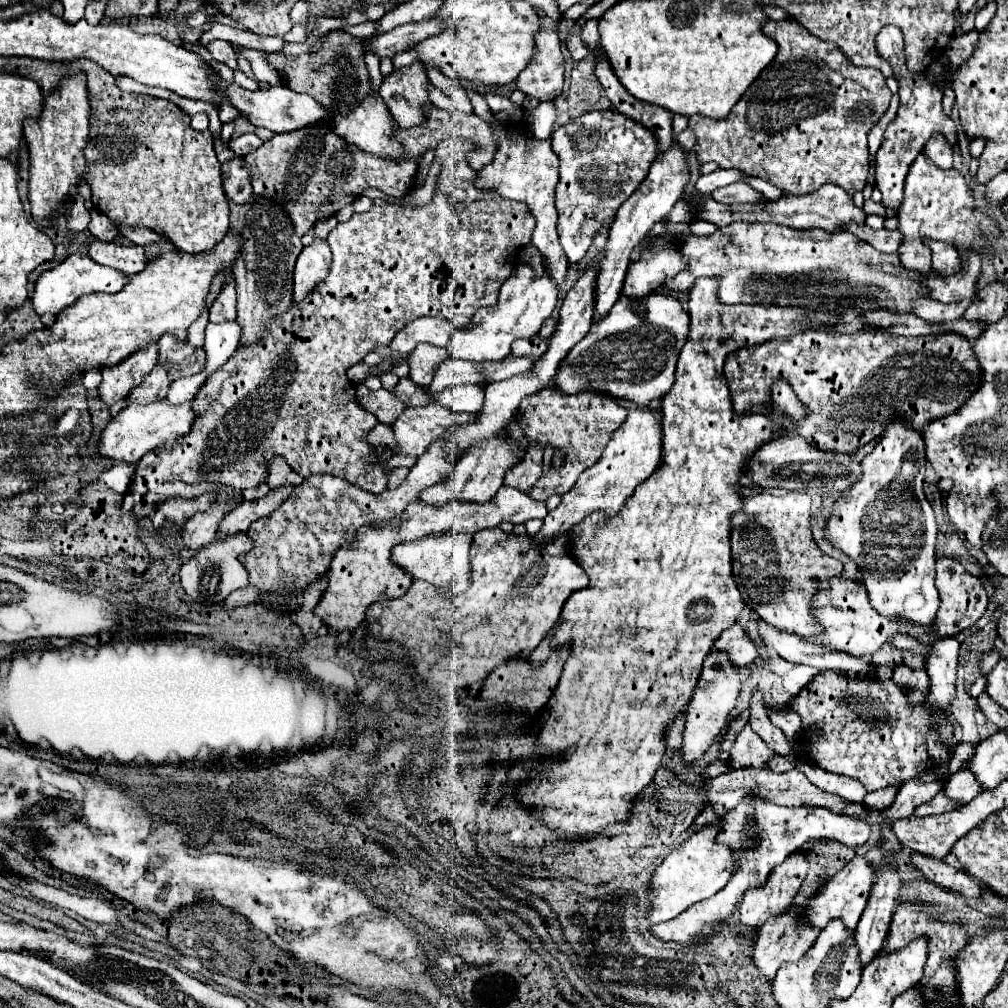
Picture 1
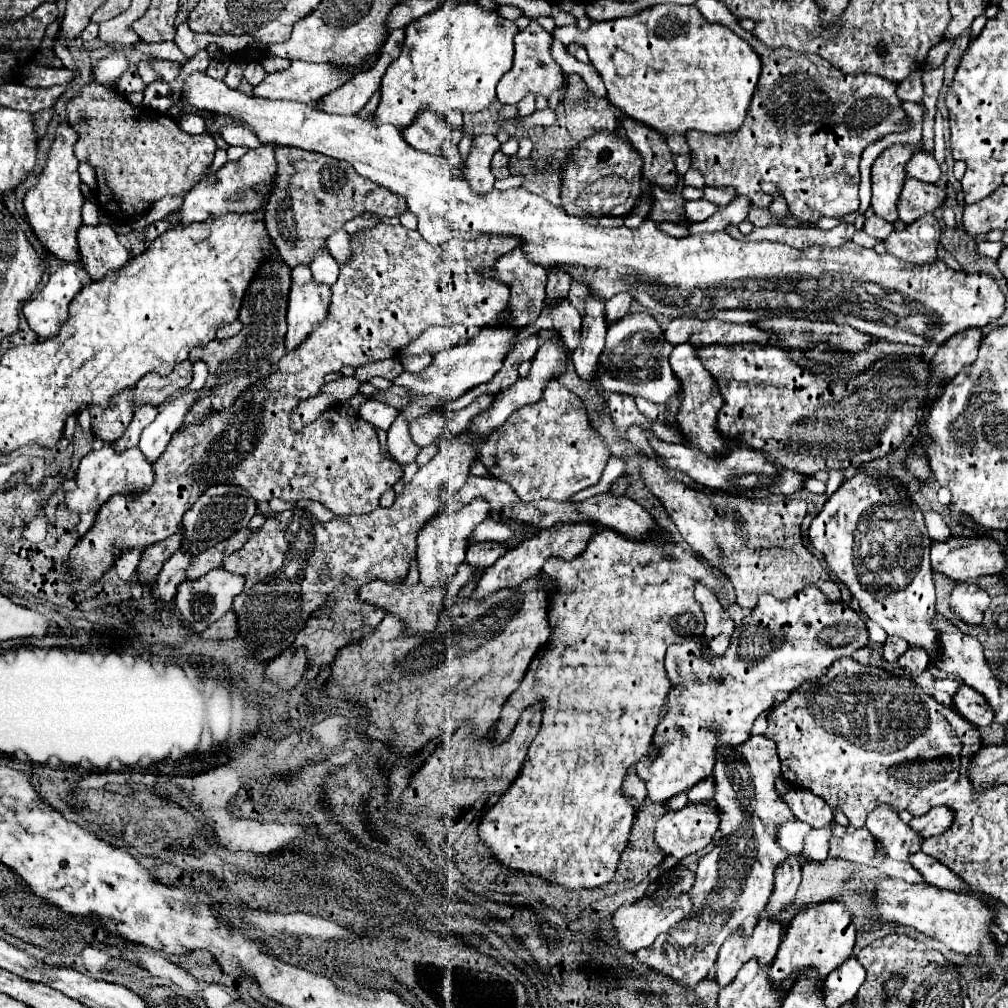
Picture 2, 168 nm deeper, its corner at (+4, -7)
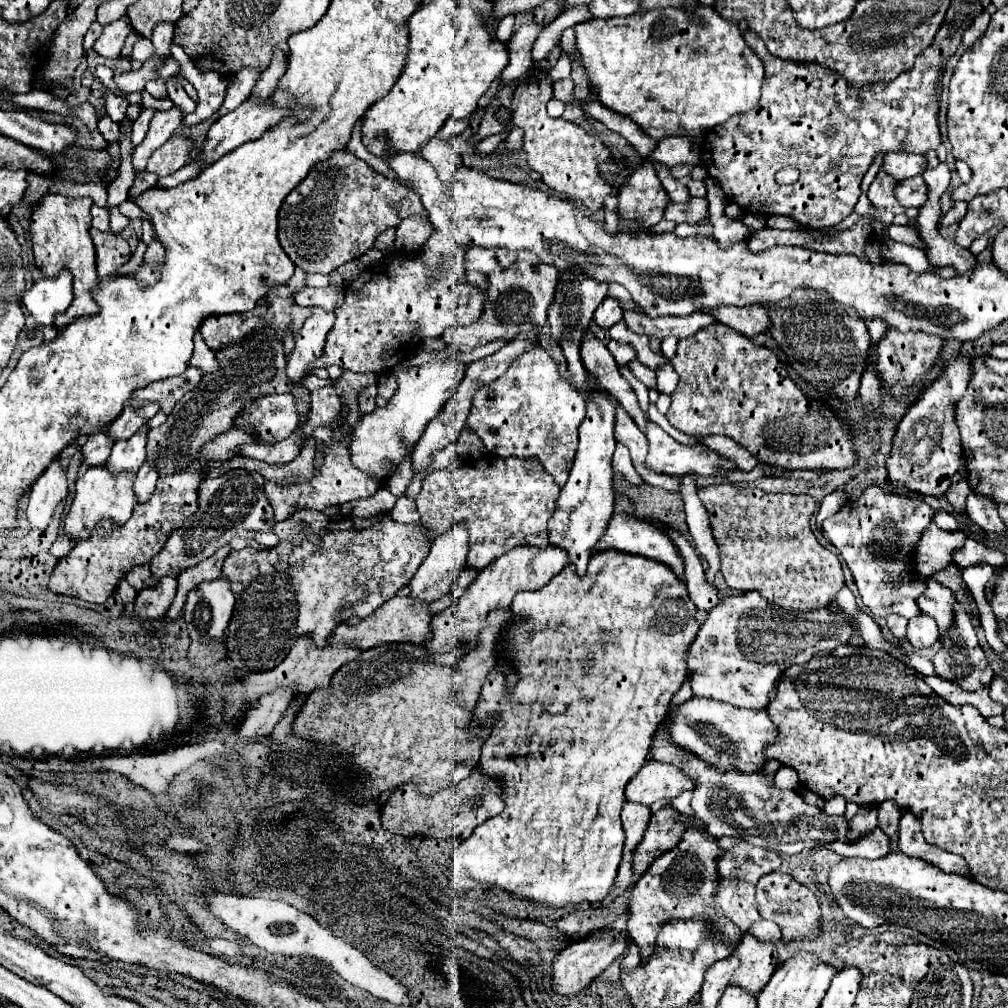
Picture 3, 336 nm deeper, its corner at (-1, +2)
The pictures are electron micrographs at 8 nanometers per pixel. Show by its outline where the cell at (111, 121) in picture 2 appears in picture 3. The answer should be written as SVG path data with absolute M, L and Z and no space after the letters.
M173 134L161 148L157 148L147 160L147 172L157 176L169 176L181 170L191 160L191 150L195 148L193 138Z

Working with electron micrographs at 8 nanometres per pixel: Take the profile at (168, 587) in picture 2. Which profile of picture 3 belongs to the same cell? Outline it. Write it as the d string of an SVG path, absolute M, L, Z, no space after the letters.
M165 576L153 588L143 588L135 600L135 614L139 618L159 618L163 616L177 592L177 578Z

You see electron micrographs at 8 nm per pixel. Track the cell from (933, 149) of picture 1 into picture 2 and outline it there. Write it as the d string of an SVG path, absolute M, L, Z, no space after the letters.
M922 151L912 155L912 159L906 163L904 171L906 171L906 177L914 177L924 183L936 183L940 177L940 165L936 163L934 155L922 153Z

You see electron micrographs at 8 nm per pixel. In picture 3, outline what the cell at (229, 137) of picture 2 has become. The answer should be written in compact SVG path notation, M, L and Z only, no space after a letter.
M251 94L239 108L235 108L233 112L227 112L225 116L221 116L209 130L207 142L203 144L203 152L199 154L199 158L205 156L207 164L213 164L215 160L219 160L221 156L225 156L227 152L231 152L233 148L249 142L249 140L257 140L263 136L265 130L273 128L275 124L279 124L279 120L283 116L287 116L289 108L287 106L275 106L271 96L267 98L259 98L257 94Z

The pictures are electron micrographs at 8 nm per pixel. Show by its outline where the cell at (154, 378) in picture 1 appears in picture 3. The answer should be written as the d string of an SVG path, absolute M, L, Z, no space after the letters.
M147 422L127 440L117 440L115 448L107 460L109 468L115 468L115 472L137 472L139 464L143 464L145 460L145 444L147 444L147 434L149 434L149 426Z

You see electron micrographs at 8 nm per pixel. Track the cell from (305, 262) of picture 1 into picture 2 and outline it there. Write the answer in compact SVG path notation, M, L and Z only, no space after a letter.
M292 285L288 297L288 333L286 333L286 351L298 349L302 341L326 319L330 305L330 287L316 285Z

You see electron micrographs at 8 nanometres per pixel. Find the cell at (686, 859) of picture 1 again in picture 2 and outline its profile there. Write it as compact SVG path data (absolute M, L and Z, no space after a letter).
M682 893L680 897L670 897L670 901L662 901L658 905L654 901L650 901L650 897L646 897L646 899L632 903L632 905L620 907L612 915L610 925L614 929L614 937L616 937L618 945L628 953L636 953L638 949L650 947L660 933L666 933L668 929L672 929L676 923L680 923L684 917L688 917L690 911L692 911L692 903L686 893Z

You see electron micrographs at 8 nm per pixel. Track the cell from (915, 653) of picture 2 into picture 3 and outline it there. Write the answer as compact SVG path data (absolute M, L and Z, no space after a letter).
M923 614L919 618L915 618L915 620L909 620L907 640L917 650L931 648L939 640L939 632L935 628L935 620L931 620L929 616L923 616Z

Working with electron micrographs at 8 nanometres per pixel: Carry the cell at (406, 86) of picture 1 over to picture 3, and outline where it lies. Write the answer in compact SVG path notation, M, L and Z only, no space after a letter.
M437 136L429 138L429 140L421 146L421 154L425 156L425 160L429 160L431 164L435 164L435 168L439 170L439 178L445 180L445 184L447 184L447 180L451 180L451 172L455 172L455 166L461 164L461 156L455 152L451 140L441 140L441 138L437 138Z

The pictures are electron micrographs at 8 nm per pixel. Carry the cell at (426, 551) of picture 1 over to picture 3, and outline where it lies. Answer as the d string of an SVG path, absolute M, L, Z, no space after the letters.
M395 596L387 600L381 608L377 608L371 616L359 620L355 626L339 624L335 632L331 634L331 642L345 642L349 646L357 646L361 650L373 648L377 644L389 644L389 642L425 642L431 636L431 614L429 614L429 602L413 598L413 596Z

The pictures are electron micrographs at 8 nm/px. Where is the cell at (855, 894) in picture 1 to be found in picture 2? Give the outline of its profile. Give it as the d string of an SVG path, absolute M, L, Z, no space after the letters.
M818 903L810 909L804 909L798 913L788 931L782 937L782 945L778 949L778 955L770 967L770 983L776 989L786 989L788 979L794 975L792 985L798 981L796 975L800 975L806 969L814 969L818 975L818 981L824 981L834 969L838 969L854 949L856 929L852 925L852 917L844 905L838 903Z

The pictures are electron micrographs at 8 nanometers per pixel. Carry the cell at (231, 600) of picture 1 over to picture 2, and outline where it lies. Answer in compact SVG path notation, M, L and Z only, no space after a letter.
M228 611L224 617L220 617L214 625L210 625L200 637L202 639L218 639L218 641L230 641L236 637L236 615L232 611Z

